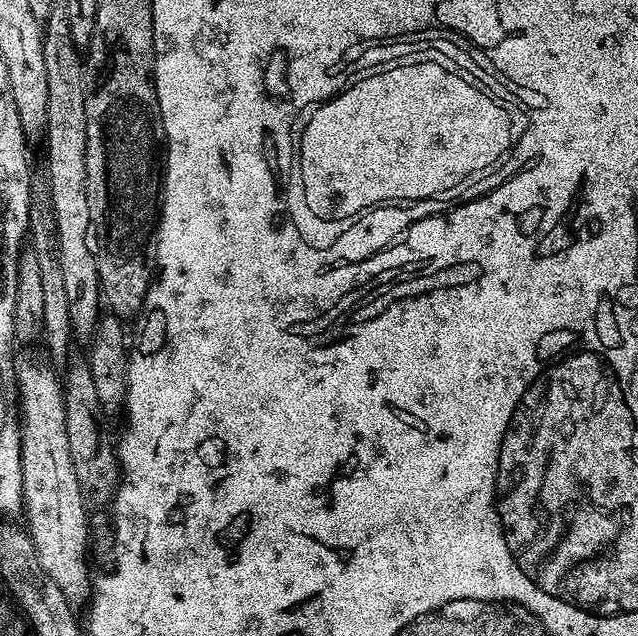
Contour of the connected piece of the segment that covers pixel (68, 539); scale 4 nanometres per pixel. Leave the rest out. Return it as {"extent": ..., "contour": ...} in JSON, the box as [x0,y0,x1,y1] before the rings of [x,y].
{"extent":[16,360,92,607],"contour":[[[19,360],[16,365],[16,378],[18,377],[18,409],[22,412],[20,416],[20,428],[22,431],[22,466],[24,467],[24,491],[22,492],[22,507],[24,510],[24,518],[26,517],[25,528],[30,534],[32,543],[36,547],[36,555],[40,559],[40,567],[44,567],[44,571],[48,575],[48,579],[52,579],[52,583],[56,583],[56,587],[60,587],[60,591],[64,591],[64,599],[70,601],[74,607],[85,606],[90,600],[92,592],[92,572],[86,566],[86,540],[90,537],[90,529],[86,526],[86,507],[88,501],[83,496],[80,483],[77,482],[76,469],[72,463],[72,453],[69,451],[69,437],[65,429],[65,399],[63,397],[63,382],[60,380],[59,374],[56,375],[55,370],[51,368],[45,360],[42,361],[22,361]]]}

